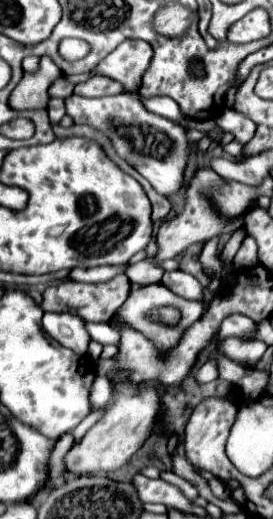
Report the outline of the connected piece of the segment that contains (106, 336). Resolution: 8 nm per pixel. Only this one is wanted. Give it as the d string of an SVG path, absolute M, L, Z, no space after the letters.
M86 324L86 330L92 340L100 344L116 344L118 342L118 332L110 328L110 324Z

